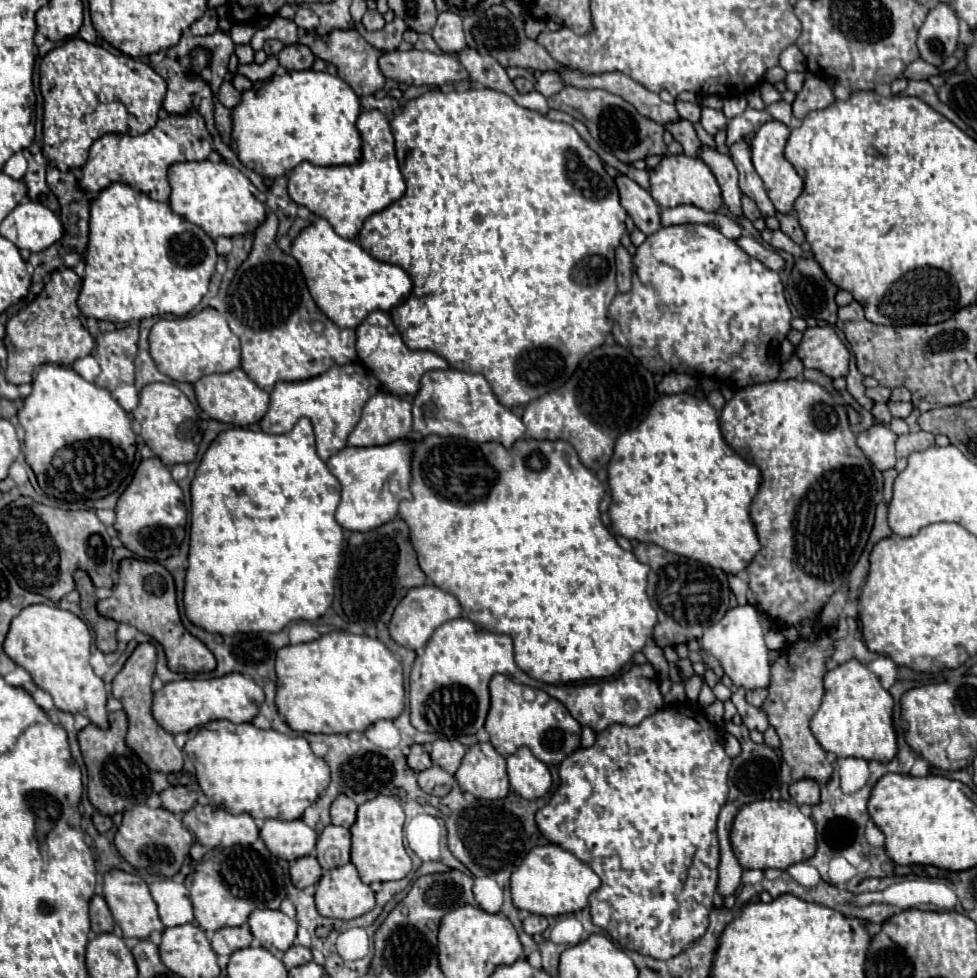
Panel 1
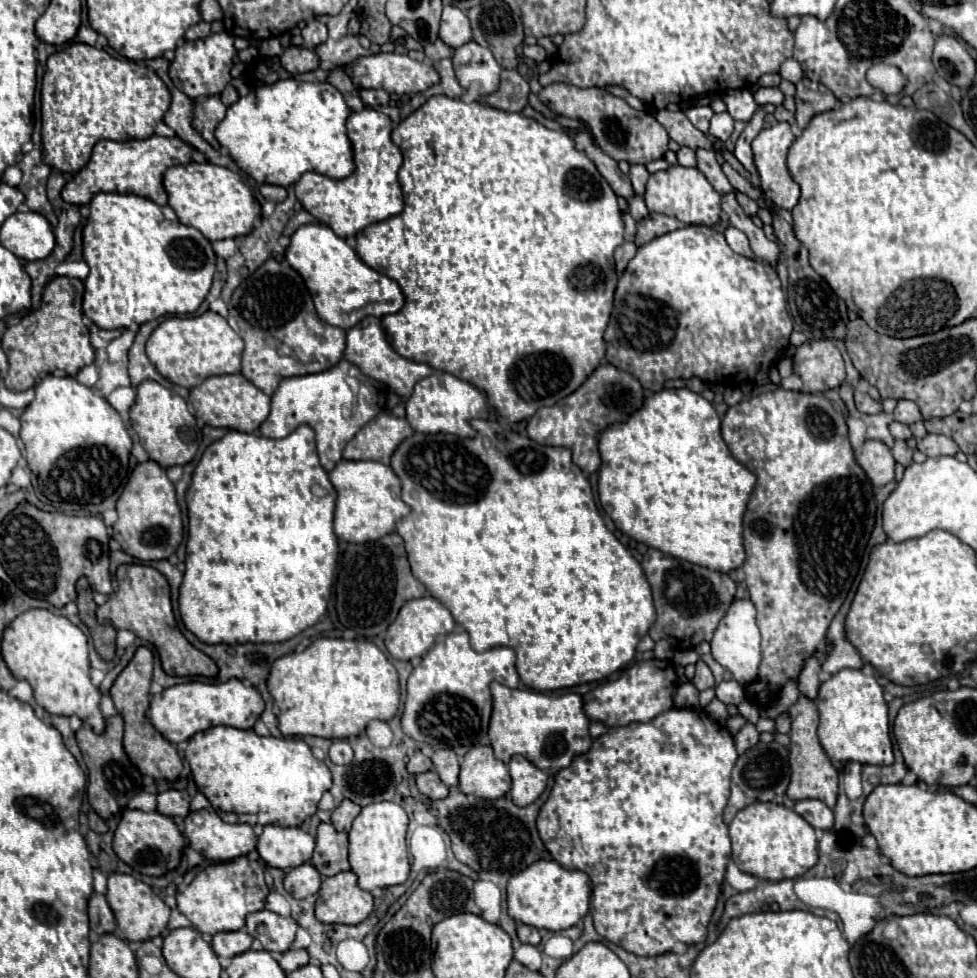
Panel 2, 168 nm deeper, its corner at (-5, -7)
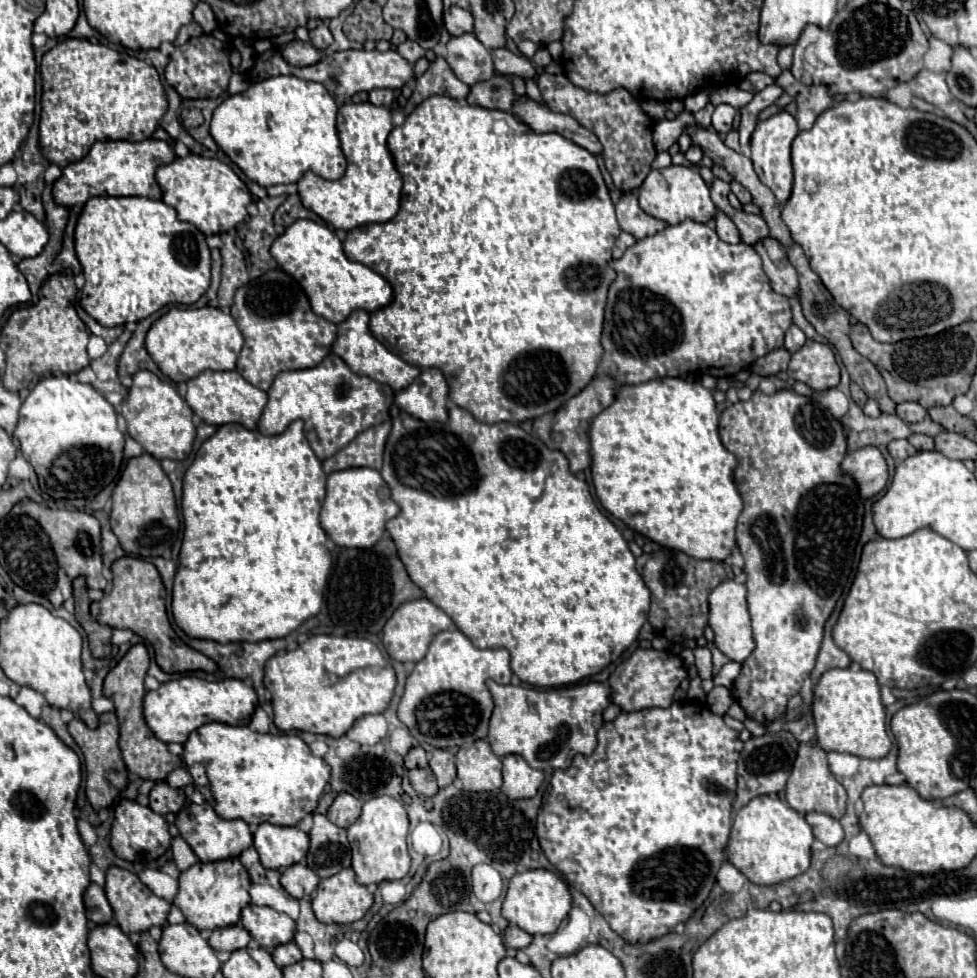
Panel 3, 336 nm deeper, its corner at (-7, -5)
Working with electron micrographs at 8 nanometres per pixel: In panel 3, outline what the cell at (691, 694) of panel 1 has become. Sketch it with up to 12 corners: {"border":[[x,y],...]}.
{"border":[[694,650],[700,678],[712,678],[710,650]]}

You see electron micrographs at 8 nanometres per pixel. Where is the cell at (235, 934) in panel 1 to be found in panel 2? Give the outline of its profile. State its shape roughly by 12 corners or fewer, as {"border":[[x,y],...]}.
{"border":[[246,930],[214,934],[212,948],[218,956],[234,958],[250,950]]}

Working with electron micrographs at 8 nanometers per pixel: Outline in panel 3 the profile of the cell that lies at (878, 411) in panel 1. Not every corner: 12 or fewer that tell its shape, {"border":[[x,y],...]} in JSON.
{"border":[[912,434],[908,442],[916,450],[934,450],[934,440],[924,434]]}

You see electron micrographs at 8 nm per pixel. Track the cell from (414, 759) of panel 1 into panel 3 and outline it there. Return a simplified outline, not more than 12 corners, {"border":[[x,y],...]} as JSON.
{"border":[[422,746],[410,748],[404,756],[408,770],[426,768],[428,754]]}

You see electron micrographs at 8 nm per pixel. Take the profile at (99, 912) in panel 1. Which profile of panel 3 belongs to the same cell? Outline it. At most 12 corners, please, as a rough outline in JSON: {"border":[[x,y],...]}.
{"border":[[90,884],[84,892],[86,916],[92,924],[112,922],[104,890]]}

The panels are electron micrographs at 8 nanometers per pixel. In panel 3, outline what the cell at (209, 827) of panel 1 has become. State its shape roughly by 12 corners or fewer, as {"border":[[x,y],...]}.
{"border":[[186,804],[176,828],[200,862],[236,858],[252,846],[242,820]]}

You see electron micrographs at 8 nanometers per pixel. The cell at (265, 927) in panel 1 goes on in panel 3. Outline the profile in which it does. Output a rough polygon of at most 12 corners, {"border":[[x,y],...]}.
{"border":[[244,906],[240,922],[262,948],[286,944],[296,922],[270,906]]}

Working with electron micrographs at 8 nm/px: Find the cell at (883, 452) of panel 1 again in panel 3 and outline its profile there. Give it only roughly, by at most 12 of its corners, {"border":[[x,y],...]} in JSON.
{"border":[[874,446],[850,452],[842,472],[854,478],[860,498],[888,482],[888,466]]}

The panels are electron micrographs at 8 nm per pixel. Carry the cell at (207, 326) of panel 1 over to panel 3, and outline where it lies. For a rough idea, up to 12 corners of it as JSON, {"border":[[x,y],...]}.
{"border":[[172,306],[146,334],[164,376],[234,370],[244,338],[220,308]]}

